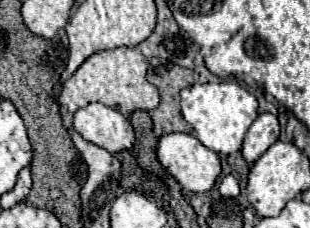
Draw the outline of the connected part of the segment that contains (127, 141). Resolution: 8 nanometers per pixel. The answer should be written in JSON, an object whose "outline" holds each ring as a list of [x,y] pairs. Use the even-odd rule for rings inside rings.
{"outline":[[[90,103],[74,113],[74,129],[90,143],[118,153],[134,147],[134,129],[116,109],[102,103]]]}

